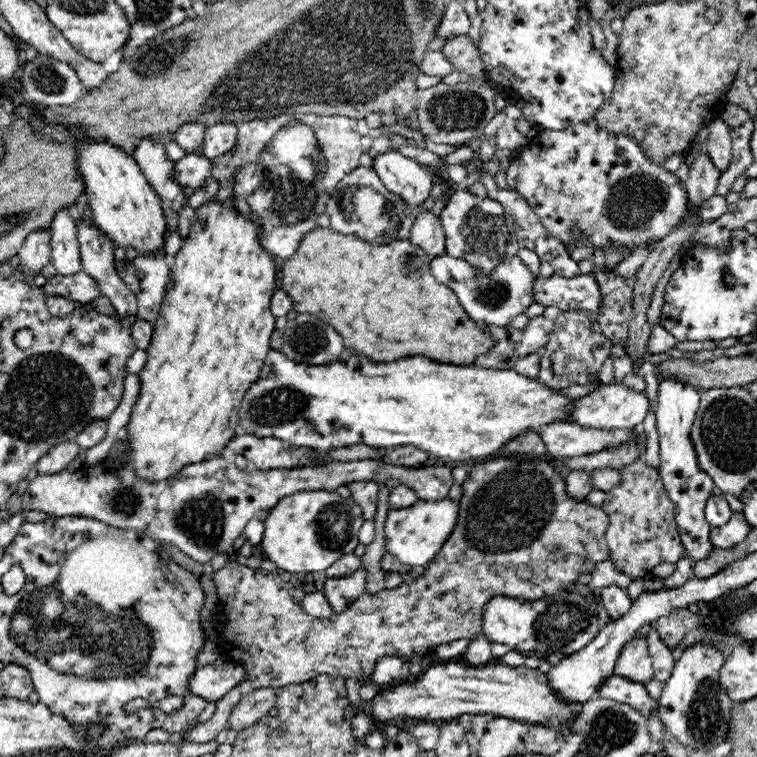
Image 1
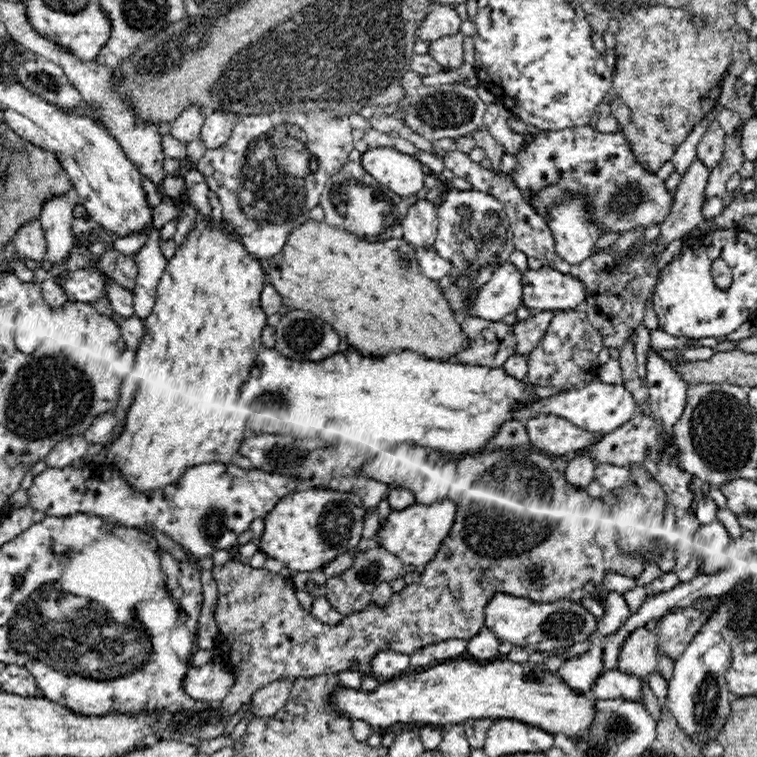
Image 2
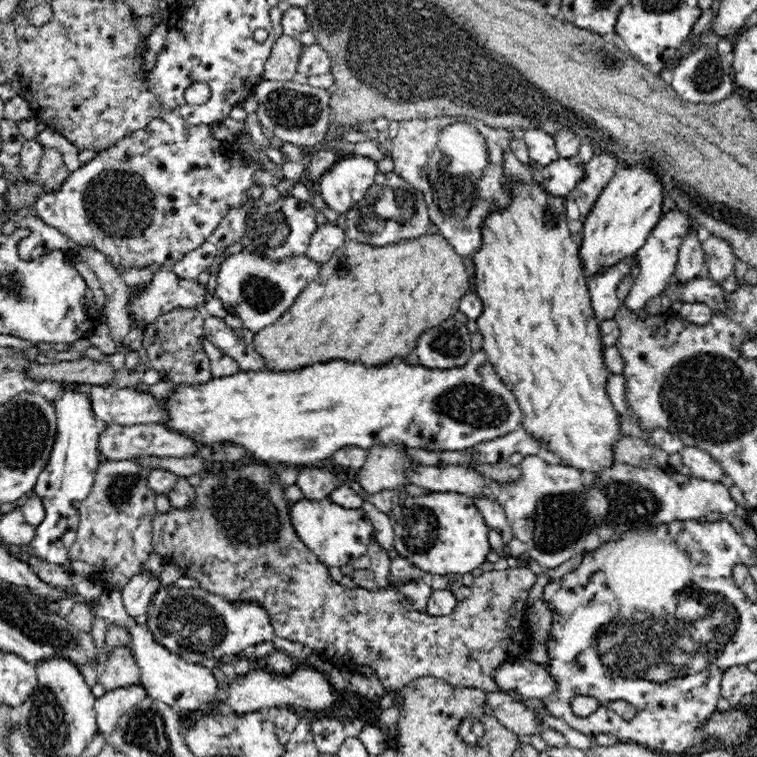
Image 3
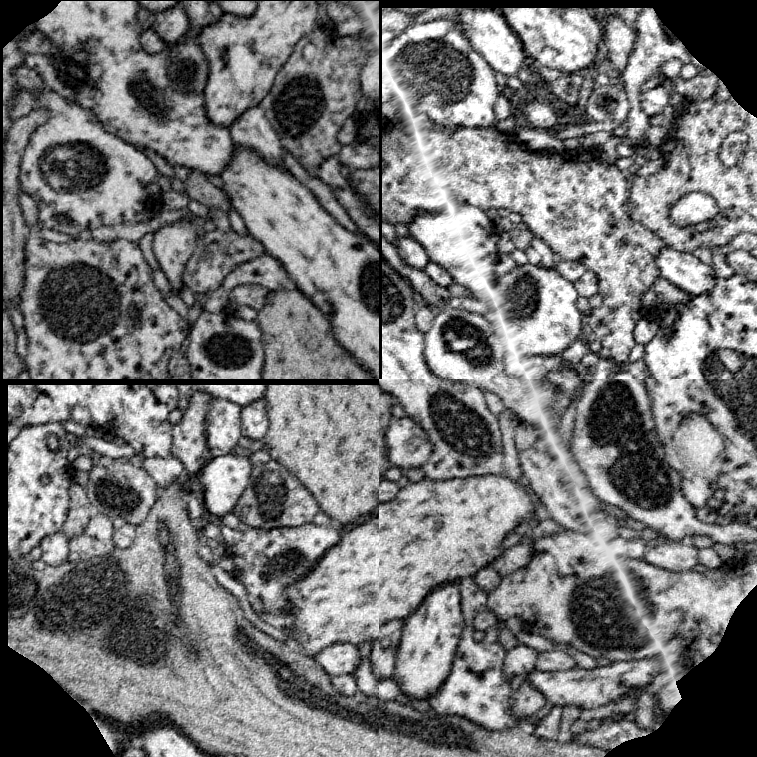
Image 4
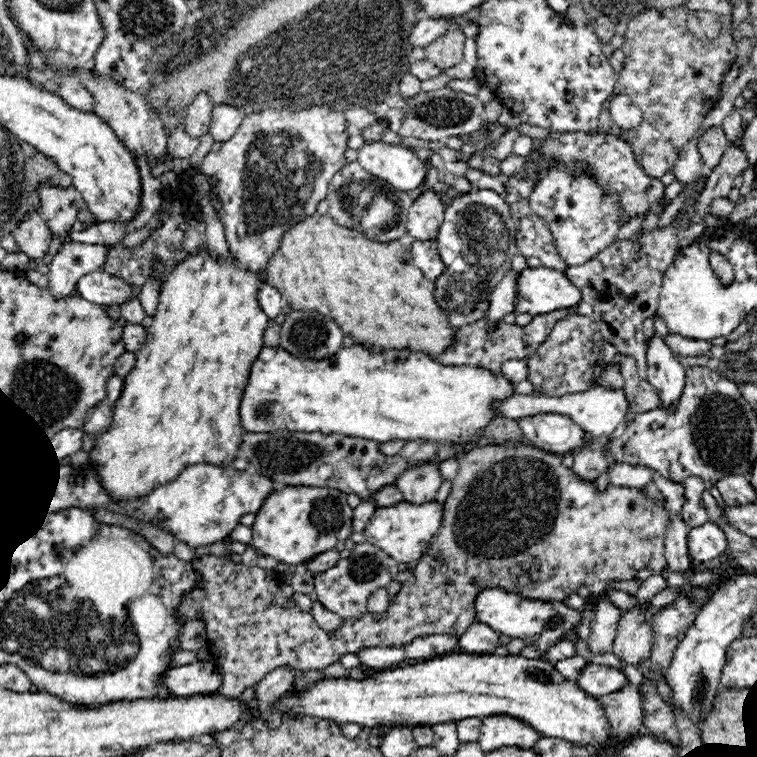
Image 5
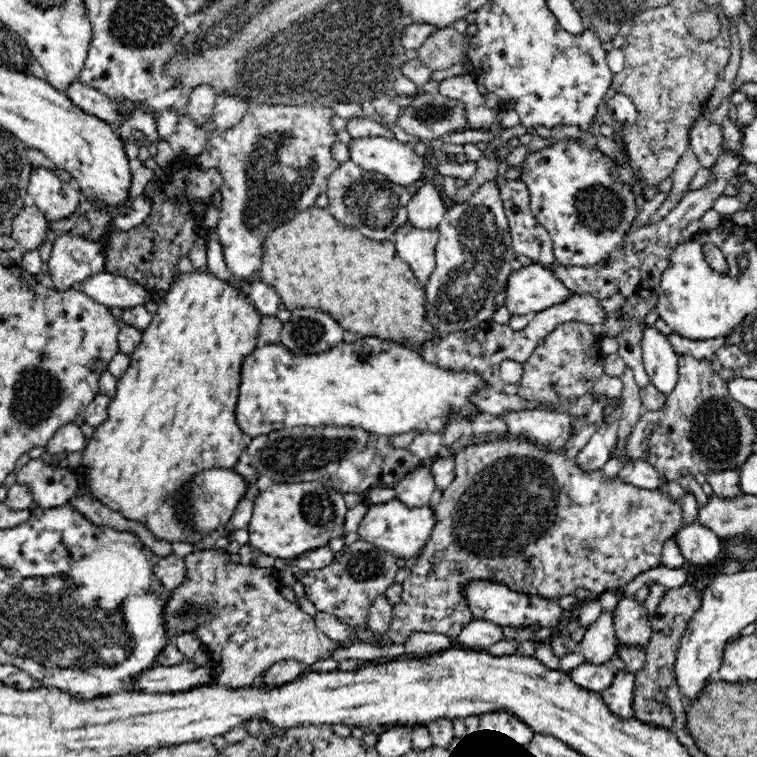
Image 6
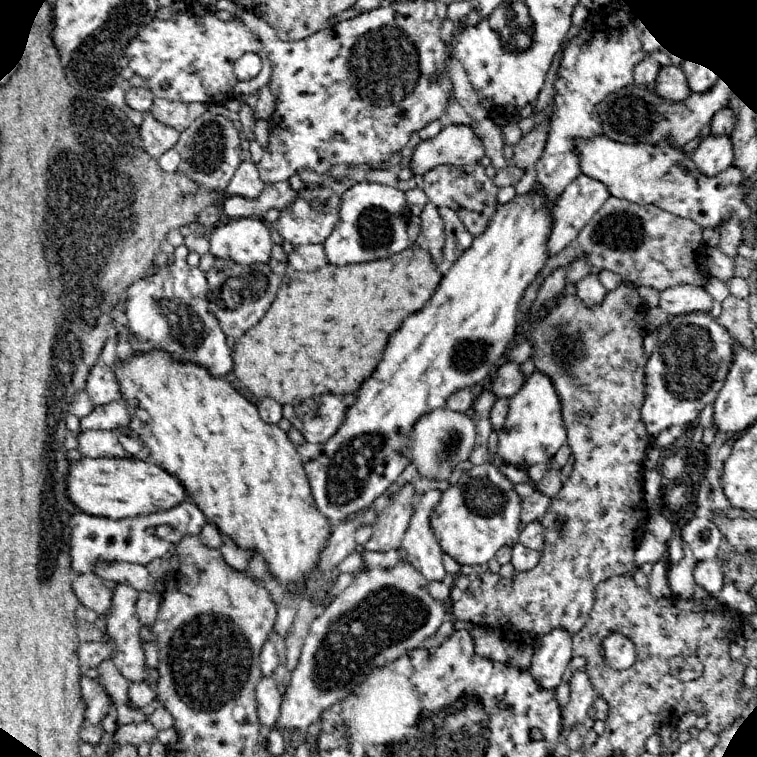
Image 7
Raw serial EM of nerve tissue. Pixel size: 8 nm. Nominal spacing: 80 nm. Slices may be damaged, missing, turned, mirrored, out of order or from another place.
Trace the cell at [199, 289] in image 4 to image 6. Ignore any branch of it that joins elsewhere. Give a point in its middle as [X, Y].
[569, 363]

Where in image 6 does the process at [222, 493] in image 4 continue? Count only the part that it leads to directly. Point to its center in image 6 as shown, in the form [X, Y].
[399, 162]

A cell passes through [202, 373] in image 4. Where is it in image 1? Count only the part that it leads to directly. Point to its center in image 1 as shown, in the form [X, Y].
[494, 299]

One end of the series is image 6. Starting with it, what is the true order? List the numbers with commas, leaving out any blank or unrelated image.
6, 5, 2, 1, 3, 7, 4

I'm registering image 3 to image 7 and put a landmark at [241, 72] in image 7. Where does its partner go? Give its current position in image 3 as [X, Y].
[204, 91]

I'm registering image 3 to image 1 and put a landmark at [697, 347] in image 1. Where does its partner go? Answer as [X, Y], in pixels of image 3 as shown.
[59, 347]

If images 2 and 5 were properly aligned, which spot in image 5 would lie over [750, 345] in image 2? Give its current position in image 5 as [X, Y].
[755, 347]

